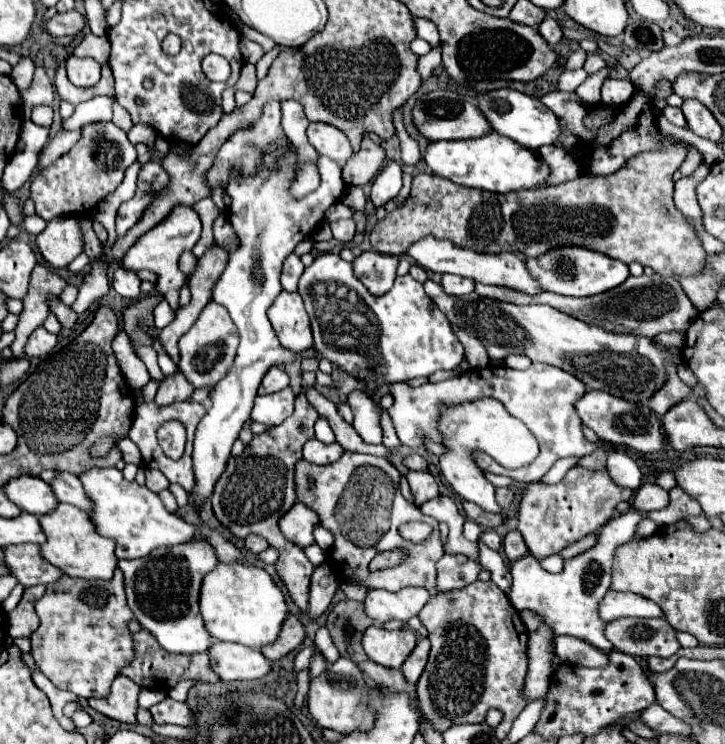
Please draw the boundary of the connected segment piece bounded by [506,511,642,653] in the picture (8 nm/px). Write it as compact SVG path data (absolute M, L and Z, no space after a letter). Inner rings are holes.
M626 511L622 515L616 515L610 519L596 537L596 545L588 551L566 559L564 569L560 575L544 575L544 569L534 559L518 559L512 563L512 585L506 591L506 597L514 609L532 609L540 617L548 621L548 625L554 629L556 635L572 635L578 637L596 649L602 649L608 653L614 649L610 641L604 635L606 621L598 613L598 605L604 599L604 595L610 589L612 583L612 565L614 565L614 553L620 545L630 541L636 533L636 523L642 519L638 511Z

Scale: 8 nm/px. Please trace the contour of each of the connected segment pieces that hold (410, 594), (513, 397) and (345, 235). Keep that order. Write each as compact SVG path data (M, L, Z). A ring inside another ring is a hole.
M406 587L398 593L386 589L372 589L364 599L366 615L370 615L376 623L388 623L392 619L408 621L418 615L420 609L430 599L430 593L420 587Z
M532 363L524 371L490 365L490 367L484 367L484 369L466 371L458 377L442 381L442 383L424 383L420 387L410 387L406 381L400 381L400 383L390 383L388 387L390 387L390 395L394 397L390 417L392 417L392 423L396 427L396 433L402 441L402 445L406 445L406 447L420 449L420 447L426 447L426 441L432 441L432 443L444 441L444 435L438 429L442 409L456 407L456 405L462 405L466 401L476 401L476 399L482 399L482 397L492 397L492 399L498 399L516 419L520 419L534 433L534 437L540 443L540 457L528 467L510 471L510 469L500 467L486 453L476 451L474 461L478 463L480 469L496 473L496 475L508 475L516 481L530 483L530 481L538 481L542 475L546 475L548 469L562 457L586 457L596 449L604 449L608 453L606 473L610 475L610 479L624 489L636 491L640 487L642 473L640 473L638 465L624 451L616 451L608 443L596 445L596 443L592 443L584 437L582 421L576 413L574 403L586 393L586 385L578 377L574 377L574 375L554 367L554 365Z
M340 219L340 221L334 221L334 223L330 223L330 227L332 227L334 239L344 241L344 243L350 243L352 237L354 237L354 231L356 231L356 225L354 225L352 219Z

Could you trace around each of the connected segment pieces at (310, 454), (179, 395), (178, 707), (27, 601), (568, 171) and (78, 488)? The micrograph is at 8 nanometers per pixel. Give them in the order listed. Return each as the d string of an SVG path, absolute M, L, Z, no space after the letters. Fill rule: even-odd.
M310 439L304 445L304 459L310 461L310 463L316 463L316 465L334 463L334 461L338 461L342 457L342 453L344 453L344 449L336 441L326 445L326 443L318 441L318 439Z
M178 371L174 377L166 377L158 387L154 401L158 406L166 406L175 402L186 401L194 393L194 387L182 377Z
M164 699L162 703L150 707L152 711L152 717L158 725L194 725L196 719L194 719L194 711L190 709L190 705L184 701L184 703L178 703L174 699Z
M34 585L34 587L26 587L24 595L18 603L18 607L8 615L10 617L10 627L8 627L8 635L14 637L30 637L38 625L40 619L34 611L34 603L42 597L42 593L46 591L44 585Z
M546 145L546 147L542 147L540 159L544 163L548 163L548 167L550 167L550 175L544 183L544 187L560 185L560 183L576 179L580 175L578 159L570 151L558 151L552 145Z
M56 471L54 479L50 481L50 487L60 503L70 503L82 511L90 511L90 499L86 497L80 481L72 473Z

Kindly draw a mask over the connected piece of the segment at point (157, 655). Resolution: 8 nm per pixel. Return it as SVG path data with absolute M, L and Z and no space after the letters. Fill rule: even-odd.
M140 629L138 633L134 633L132 641L134 641L134 659L126 667L120 669L120 675L130 677L140 687L170 691L180 681L198 681L198 683L216 683L218 681L218 675L212 673L212 669L208 667L208 663L210 663L208 653L196 653L196 655L168 653L144 629Z

